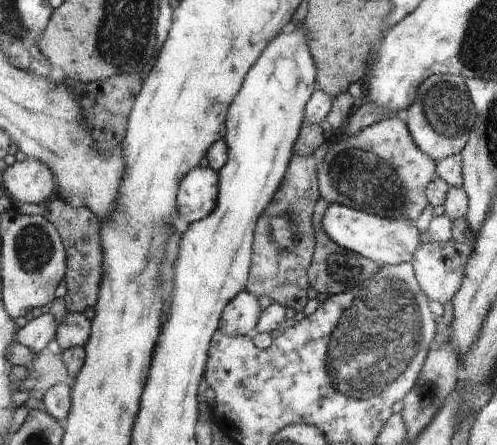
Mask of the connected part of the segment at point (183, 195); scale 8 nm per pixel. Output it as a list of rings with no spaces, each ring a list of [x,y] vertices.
[[[209,167],[193,168],[177,190],[177,217],[192,224],[207,217],[216,206],[218,173]]]

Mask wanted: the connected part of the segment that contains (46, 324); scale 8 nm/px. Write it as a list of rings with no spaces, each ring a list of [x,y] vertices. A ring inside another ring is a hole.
[[[48,311],[33,314],[17,334],[18,342],[39,354],[55,338],[57,325],[53,314]]]

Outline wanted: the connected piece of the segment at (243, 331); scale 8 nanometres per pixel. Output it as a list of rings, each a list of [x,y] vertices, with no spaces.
[[[246,290],[239,292],[226,305],[217,330],[231,337],[252,335],[261,313],[258,299]]]

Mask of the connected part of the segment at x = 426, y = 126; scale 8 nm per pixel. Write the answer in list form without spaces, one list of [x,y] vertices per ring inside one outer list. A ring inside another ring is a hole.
[[[433,74],[421,82],[412,104],[402,113],[415,145],[434,162],[461,154],[476,121],[476,111],[464,78]]]

